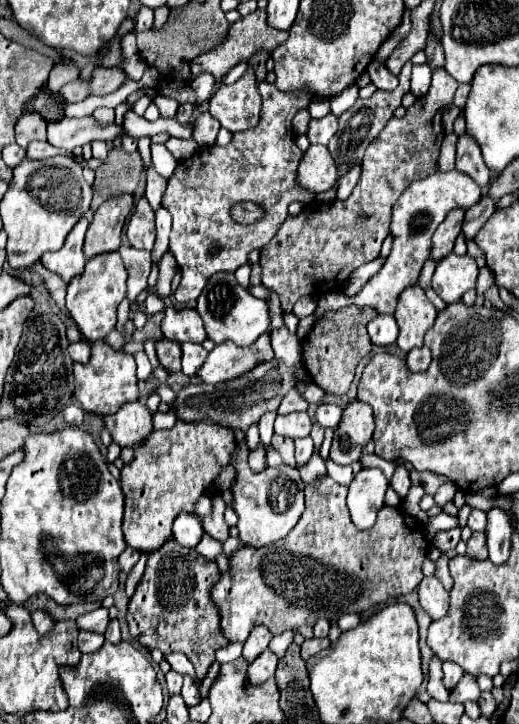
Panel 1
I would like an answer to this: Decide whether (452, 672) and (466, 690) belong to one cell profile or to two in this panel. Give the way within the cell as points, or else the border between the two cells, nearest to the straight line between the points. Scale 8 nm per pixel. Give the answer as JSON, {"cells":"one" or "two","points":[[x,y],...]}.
{"cells":"two","points":[[449,691],[452,691],[458,685],[458,682],[462,680],[465,673]]}

